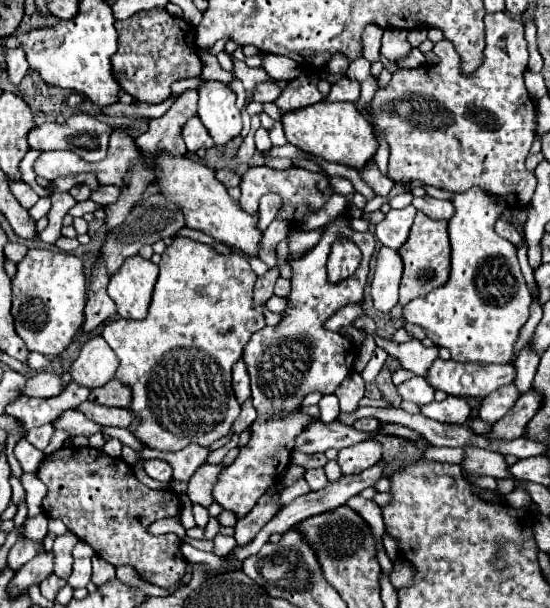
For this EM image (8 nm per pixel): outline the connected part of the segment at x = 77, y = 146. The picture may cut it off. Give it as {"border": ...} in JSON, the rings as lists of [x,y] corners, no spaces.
{"border":[[[79,113],[79,115],[71,115],[65,125],[59,125],[59,123],[45,123],[45,125],[41,125],[41,127],[33,129],[33,131],[29,133],[29,145],[31,145],[31,149],[41,149],[41,151],[67,149],[67,151],[73,151],[73,153],[77,153],[79,157],[83,157],[83,161],[95,163],[95,161],[105,159],[111,133],[113,133],[113,127],[111,127],[111,125],[99,121],[99,119],[93,117],[93,115]]]}

